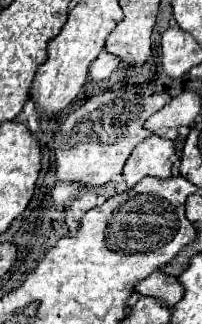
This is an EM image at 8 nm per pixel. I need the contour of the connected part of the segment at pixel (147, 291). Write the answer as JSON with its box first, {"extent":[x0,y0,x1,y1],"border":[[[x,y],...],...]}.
{"extent":[134,271,184,307],"border":[[[160,271],[152,273],[148,279],[142,279],[134,287],[134,293],[156,297],[164,307],[172,307],[176,301],[180,301],[180,295],[184,295],[182,291],[184,291],[184,287],[180,287],[180,283],[176,283],[176,277],[168,277]]]}

